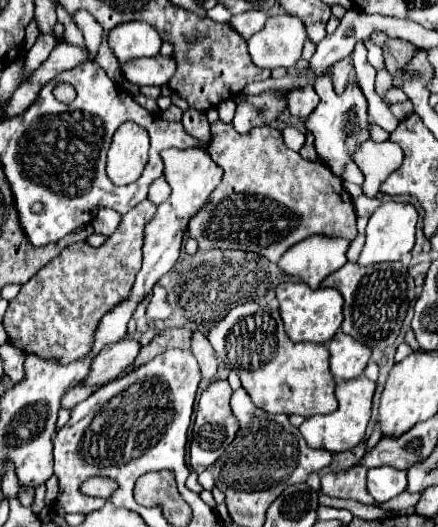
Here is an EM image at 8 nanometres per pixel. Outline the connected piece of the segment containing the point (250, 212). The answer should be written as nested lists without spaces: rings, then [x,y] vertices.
[[[216,121],[212,123],[212,145],[208,147],[208,153],[214,163],[224,169],[224,177],[218,189],[210,193],[208,205],[204,205],[204,209],[200,209],[200,213],[188,223],[188,237],[198,241],[198,249],[242,249],[278,263],[292,245],[310,235],[344,237],[348,241],[358,235],[354,203],[348,191],[344,191],[342,181],[332,175],[322,161],[306,161],[296,151],[288,149],[282,143],[278,129],[260,125],[252,129],[252,133],[240,135],[230,123]]]

